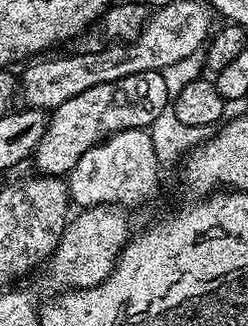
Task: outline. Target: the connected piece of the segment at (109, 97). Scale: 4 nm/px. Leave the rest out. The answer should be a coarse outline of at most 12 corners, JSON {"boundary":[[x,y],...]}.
{"boundary":[[161,71],[90,86],[51,109],[34,153],[67,177],[114,132],[169,111]]}

